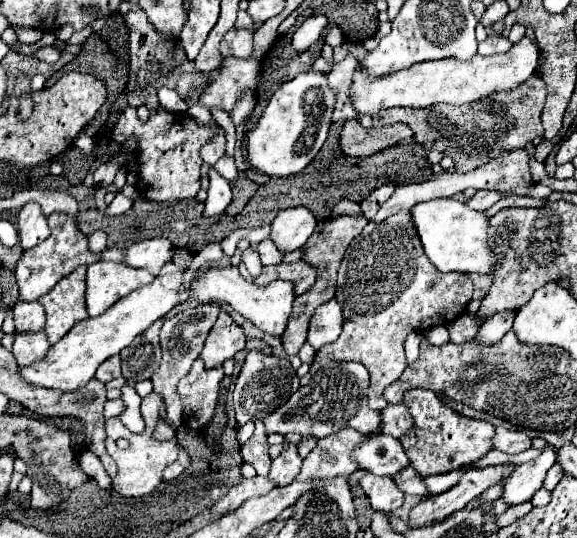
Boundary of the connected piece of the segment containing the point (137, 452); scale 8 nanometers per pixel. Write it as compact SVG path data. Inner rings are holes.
M151 392L149 396L143 398L143 404L141 404L141 414L147 422L147 428L145 432L141 434L133 434L129 432L121 418L115 416L115 418L109 418L107 420L107 452L111 454L111 458L117 462L117 476L113 478L113 490L117 490L121 496L145 496L149 492L153 492L161 480L163 480L163 470L165 466L173 464L179 456L179 444L177 440L167 440L167 442L159 442L153 438L153 430L155 430L155 424L161 416L161 398L159 394Z

